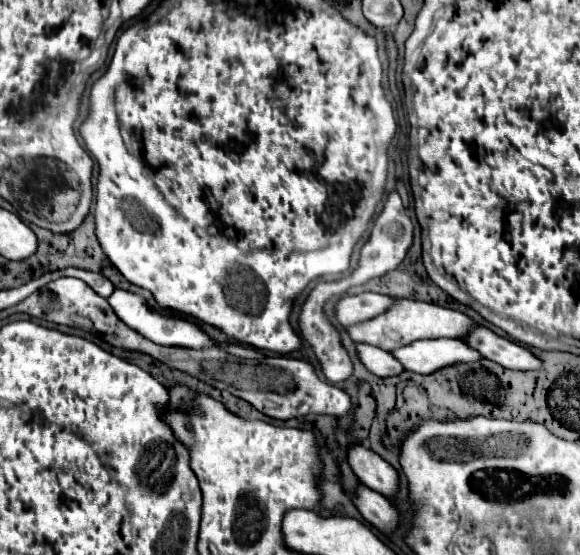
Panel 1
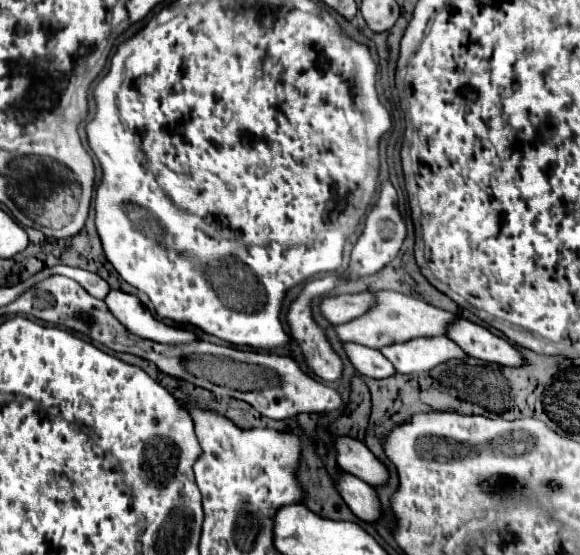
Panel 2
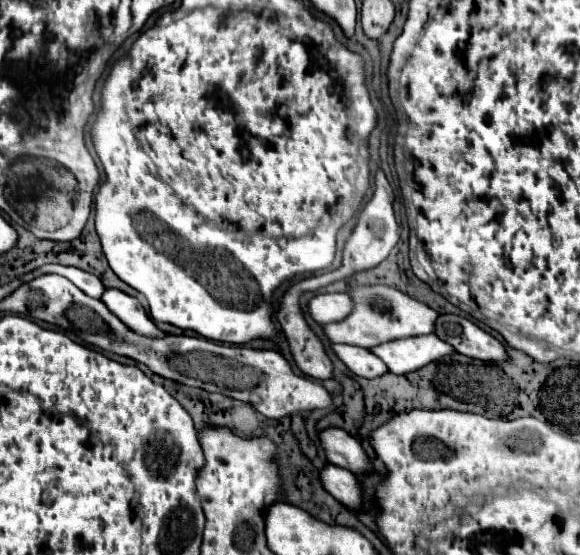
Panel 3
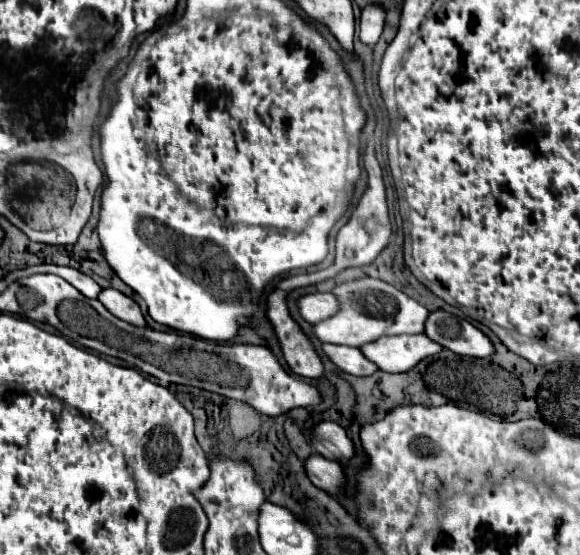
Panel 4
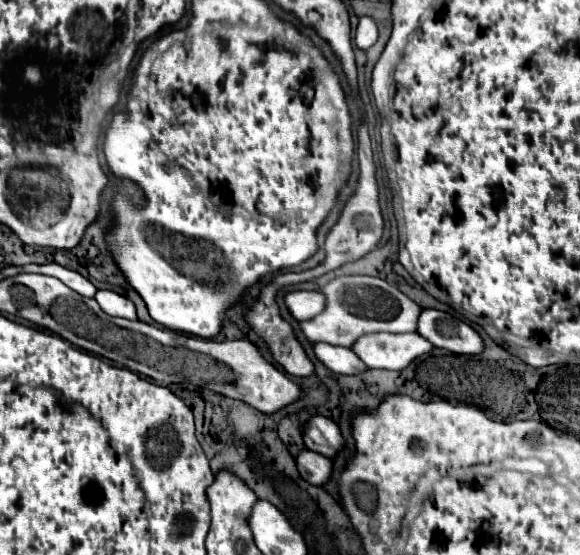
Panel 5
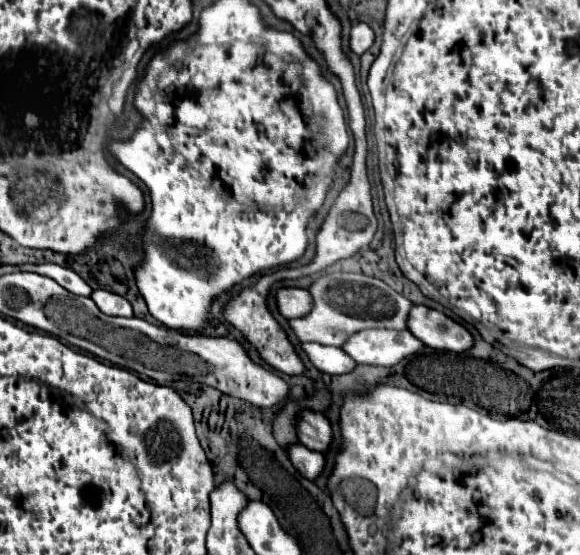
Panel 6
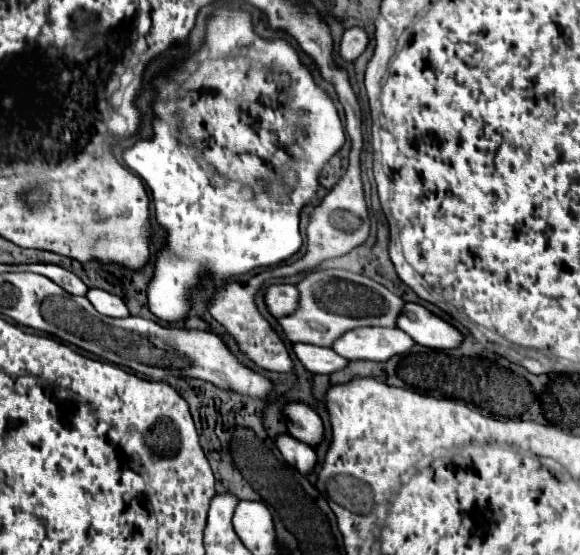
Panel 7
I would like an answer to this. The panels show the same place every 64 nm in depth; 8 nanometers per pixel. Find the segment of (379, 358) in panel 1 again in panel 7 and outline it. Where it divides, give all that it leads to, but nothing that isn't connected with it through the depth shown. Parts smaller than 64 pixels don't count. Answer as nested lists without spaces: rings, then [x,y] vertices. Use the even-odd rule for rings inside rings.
[[[292,344],[292,352],[300,360],[300,364],[312,374],[330,374],[342,370],[348,364],[348,360],[338,356],[332,348],[312,344]]]

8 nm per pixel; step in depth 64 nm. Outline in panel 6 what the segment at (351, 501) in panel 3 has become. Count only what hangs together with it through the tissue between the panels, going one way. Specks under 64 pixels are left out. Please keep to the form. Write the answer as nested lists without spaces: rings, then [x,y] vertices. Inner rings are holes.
[[[300,442],[290,444],[286,452],[288,452],[288,458],[292,460],[292,466],[308,480],[314,480],[324,468],[324,456],[320,452],[304,448],[304,444]]]

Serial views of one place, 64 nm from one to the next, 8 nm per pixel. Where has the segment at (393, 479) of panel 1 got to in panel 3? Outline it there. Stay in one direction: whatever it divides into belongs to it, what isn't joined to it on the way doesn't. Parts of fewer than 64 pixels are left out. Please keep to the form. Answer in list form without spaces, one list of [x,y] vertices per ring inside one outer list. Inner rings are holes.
[[[326,428],[320,432],[320,444],[328,462],[342,466],[354,474],[370,472],[370,460],[364,454],[360,442],[346,434],[342,428]]]

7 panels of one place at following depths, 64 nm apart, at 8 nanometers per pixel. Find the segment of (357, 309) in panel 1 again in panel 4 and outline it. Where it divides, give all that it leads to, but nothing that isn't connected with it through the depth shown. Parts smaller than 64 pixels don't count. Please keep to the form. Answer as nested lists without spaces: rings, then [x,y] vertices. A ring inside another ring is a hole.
[[[314,292],[314,294],[304,294],[298,298],[298,312],[310,324],[316,324],[336,314],[336,308],[338,308],[338,300],[332,294]]]

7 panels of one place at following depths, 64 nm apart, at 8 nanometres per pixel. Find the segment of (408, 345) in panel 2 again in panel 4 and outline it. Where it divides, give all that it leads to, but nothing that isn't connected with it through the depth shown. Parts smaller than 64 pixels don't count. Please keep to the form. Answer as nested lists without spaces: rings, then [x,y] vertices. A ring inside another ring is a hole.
[[[426,334],[382,336],[382,340],[360,346],[360,352],[384,372],[408,372],[422,358],[434,356],[440,350],[442,346],[428,340]]]

